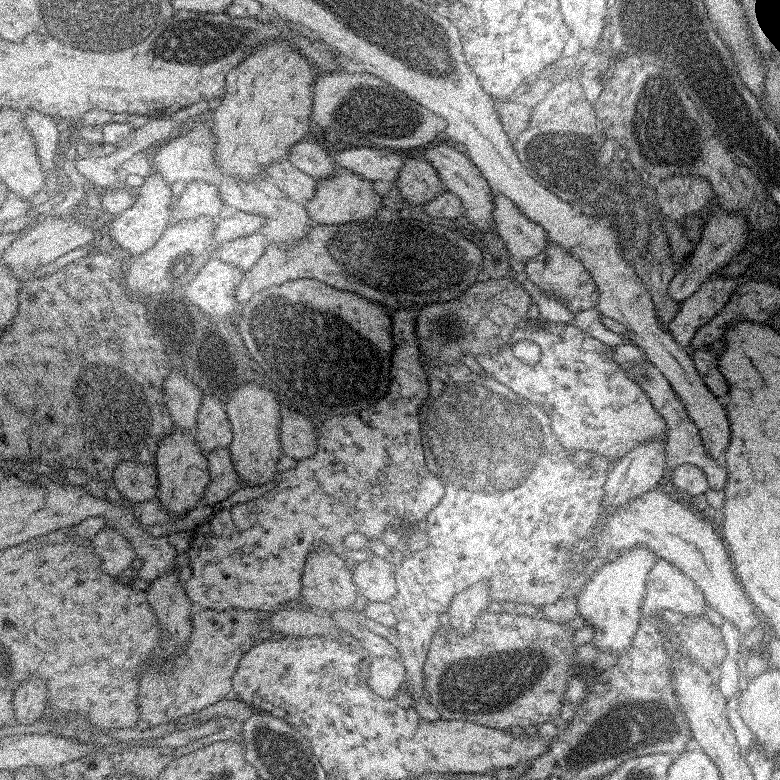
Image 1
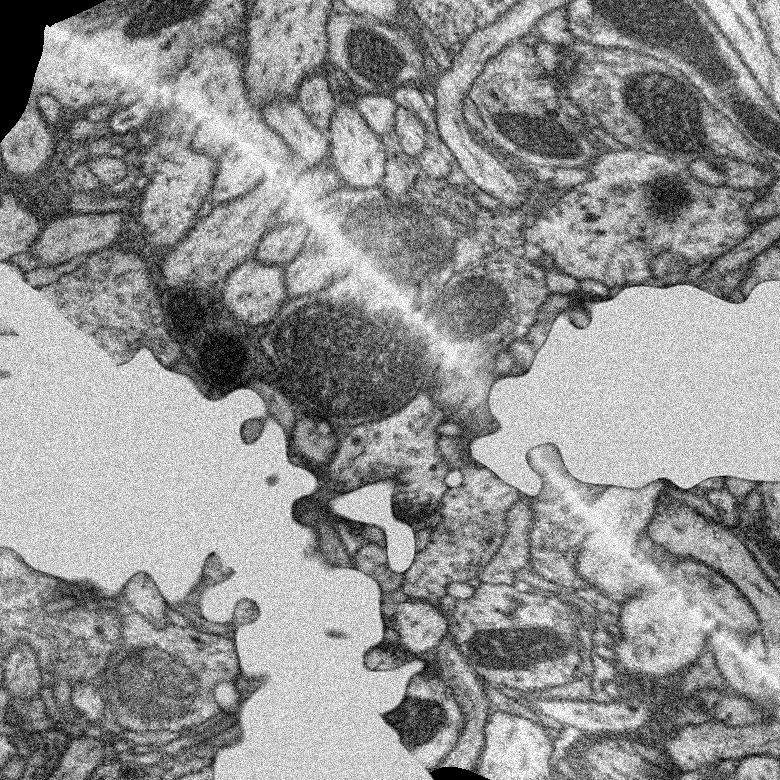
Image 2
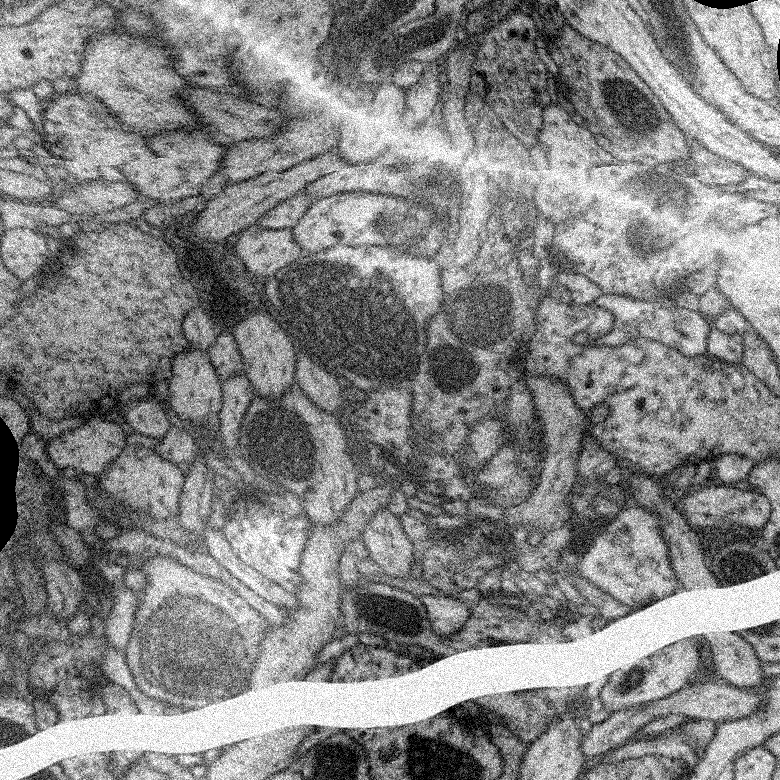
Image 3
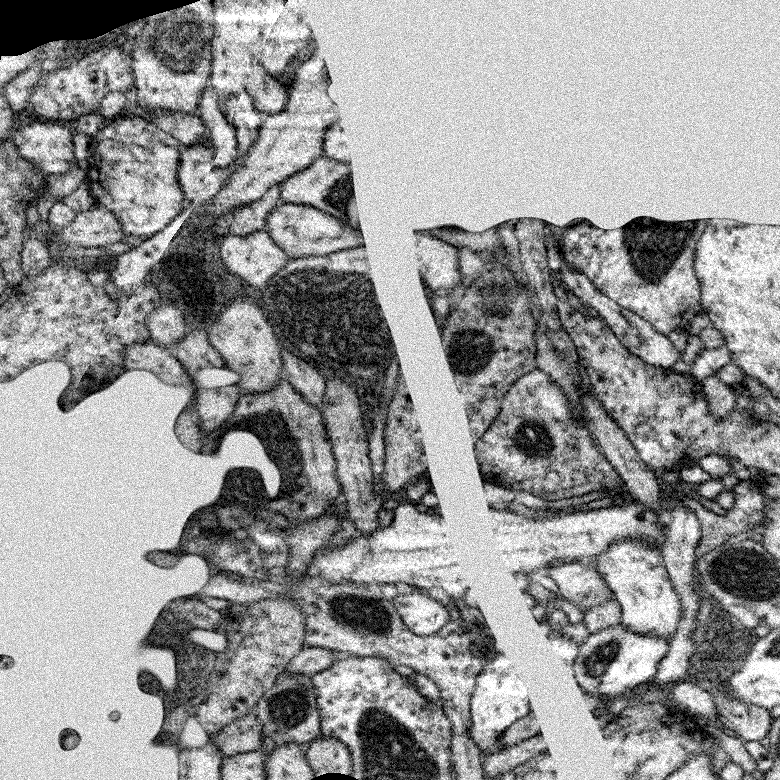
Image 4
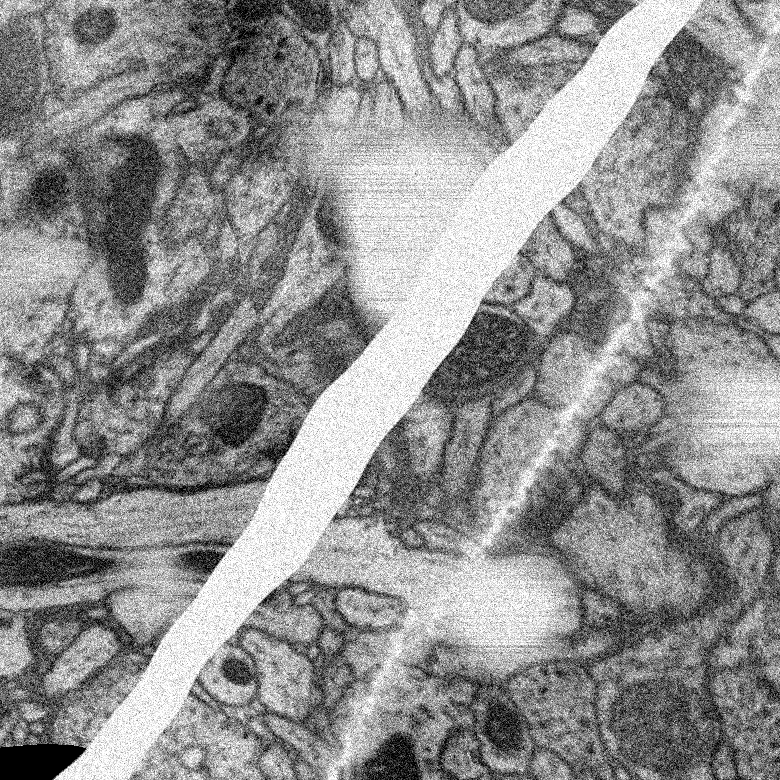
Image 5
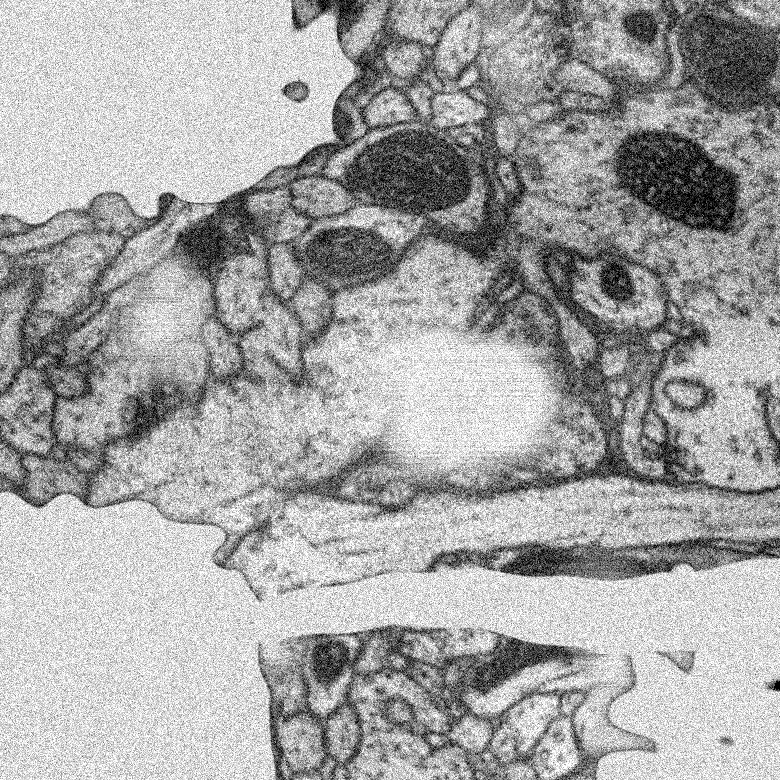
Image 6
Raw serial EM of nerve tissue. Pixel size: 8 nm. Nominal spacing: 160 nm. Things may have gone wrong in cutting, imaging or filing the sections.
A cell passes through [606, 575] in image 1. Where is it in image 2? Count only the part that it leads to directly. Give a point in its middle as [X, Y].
[660, 631]

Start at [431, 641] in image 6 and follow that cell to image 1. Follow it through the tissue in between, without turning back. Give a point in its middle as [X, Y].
[386, 674]

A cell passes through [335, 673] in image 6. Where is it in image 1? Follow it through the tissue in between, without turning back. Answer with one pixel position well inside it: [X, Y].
[283, 754]

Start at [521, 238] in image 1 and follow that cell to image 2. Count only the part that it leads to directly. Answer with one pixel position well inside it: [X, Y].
[483, 169]

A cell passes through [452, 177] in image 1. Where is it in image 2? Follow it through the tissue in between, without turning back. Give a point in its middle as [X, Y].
[413, 99]

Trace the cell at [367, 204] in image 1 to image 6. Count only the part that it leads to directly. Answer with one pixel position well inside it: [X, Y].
[389, 108]

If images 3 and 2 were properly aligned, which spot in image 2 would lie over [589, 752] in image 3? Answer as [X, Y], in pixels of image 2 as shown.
[575, 721]

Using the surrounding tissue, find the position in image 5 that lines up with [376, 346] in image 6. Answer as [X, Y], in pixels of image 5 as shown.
[428, 430]

